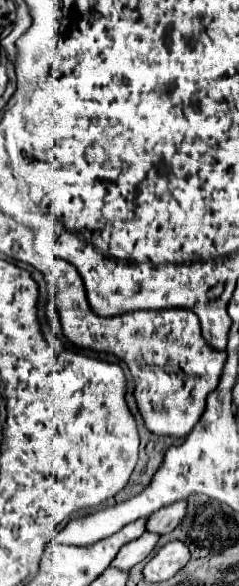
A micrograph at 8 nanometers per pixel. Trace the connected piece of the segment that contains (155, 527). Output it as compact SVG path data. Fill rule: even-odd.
M177 501L173 503L171 507L163 507L161 511L153 513L147 523L145 523L145 531L149 533L157 533L157 535L165 535L165 533L171 533L179 521L183 519L185 515L185 507L187 503L185 501Z

